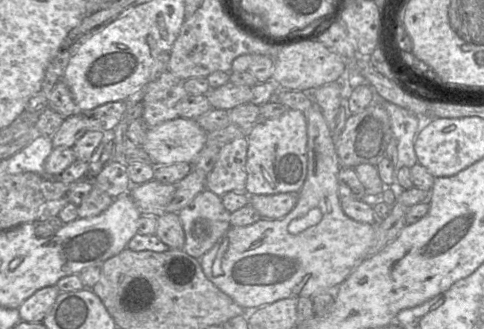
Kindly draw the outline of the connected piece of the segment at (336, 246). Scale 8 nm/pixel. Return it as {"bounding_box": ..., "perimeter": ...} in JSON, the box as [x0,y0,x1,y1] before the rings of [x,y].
{"bounding_box":[201,103,376,312],"perimeter":[[[313,103],[303,112],[307,121],[307,176],[298,191],[295,207],[281,219],[263,219],[248,226],[231,226],[201,258],[205,276],[247,312],[280,299],[310,297],[321,291],[336,290],[365,258],[374,239],[376,224],[348,217],[340,205],[337,176],[340,161],[330,129],[320,108]]]}

